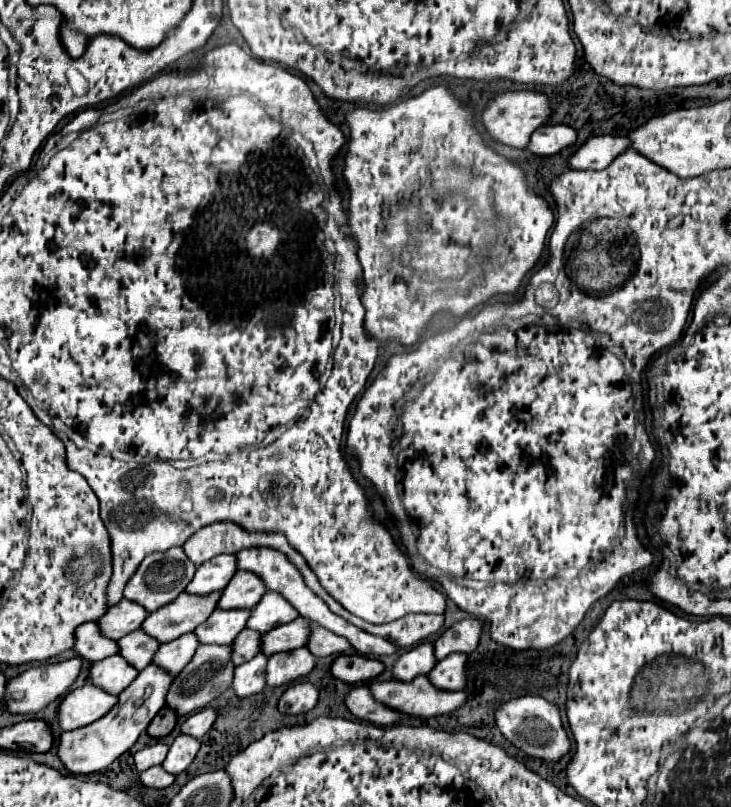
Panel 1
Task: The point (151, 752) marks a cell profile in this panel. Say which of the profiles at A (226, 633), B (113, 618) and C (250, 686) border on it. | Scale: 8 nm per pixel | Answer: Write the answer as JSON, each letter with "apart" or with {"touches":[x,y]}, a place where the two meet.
{"A":"apart","B":"apart","C":"apart"}

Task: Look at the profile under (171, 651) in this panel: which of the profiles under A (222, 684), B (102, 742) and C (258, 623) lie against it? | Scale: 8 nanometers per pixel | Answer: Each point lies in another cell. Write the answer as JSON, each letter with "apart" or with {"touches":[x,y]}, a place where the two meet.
{"A":{"touches":[191,659]},"B":{"touches":[163,668]},"C":"apart"}

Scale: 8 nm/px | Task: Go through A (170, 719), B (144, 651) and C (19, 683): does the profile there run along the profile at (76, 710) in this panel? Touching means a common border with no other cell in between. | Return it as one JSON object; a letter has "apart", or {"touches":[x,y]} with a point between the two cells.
{"A":"apart","B":"apart","C":{"touches":[65,694]}}

